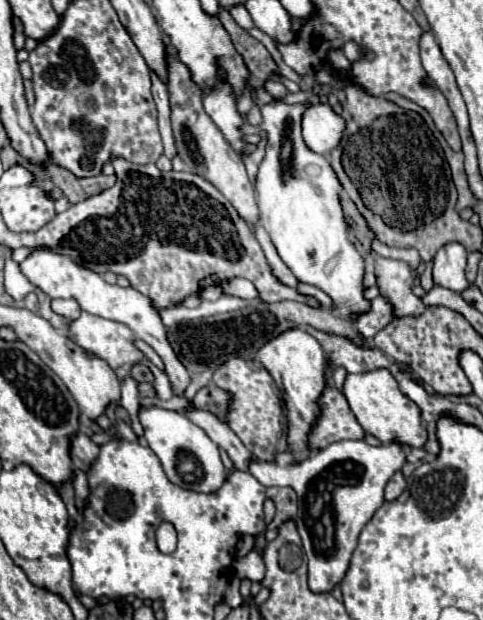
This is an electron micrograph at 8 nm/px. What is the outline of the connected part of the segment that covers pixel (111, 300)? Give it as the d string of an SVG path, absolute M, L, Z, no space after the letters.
M46 250L32 252L20 264L20 272L50 298L74 298L76 302L80 302L82 310L102 316L106 320L116 320L116 322L126 324L138 338L142 338L146 344L150 344L154 348L154 352L162 358L164 370L170 378L174 394L176 396L184 394L184 390L190 384L188 370L182 366L182 362L176 358L174 350L170 348L170 344L166 340L166 328L160 322L158 310L154 310L150 306L150 300L146 296L142 296L134 288L120 288L116 284L106 284L100 274L94 274L92 270L86 270L84 266L74 266L74 262L70 262L70 258L62 258L60 254L50 254Z

